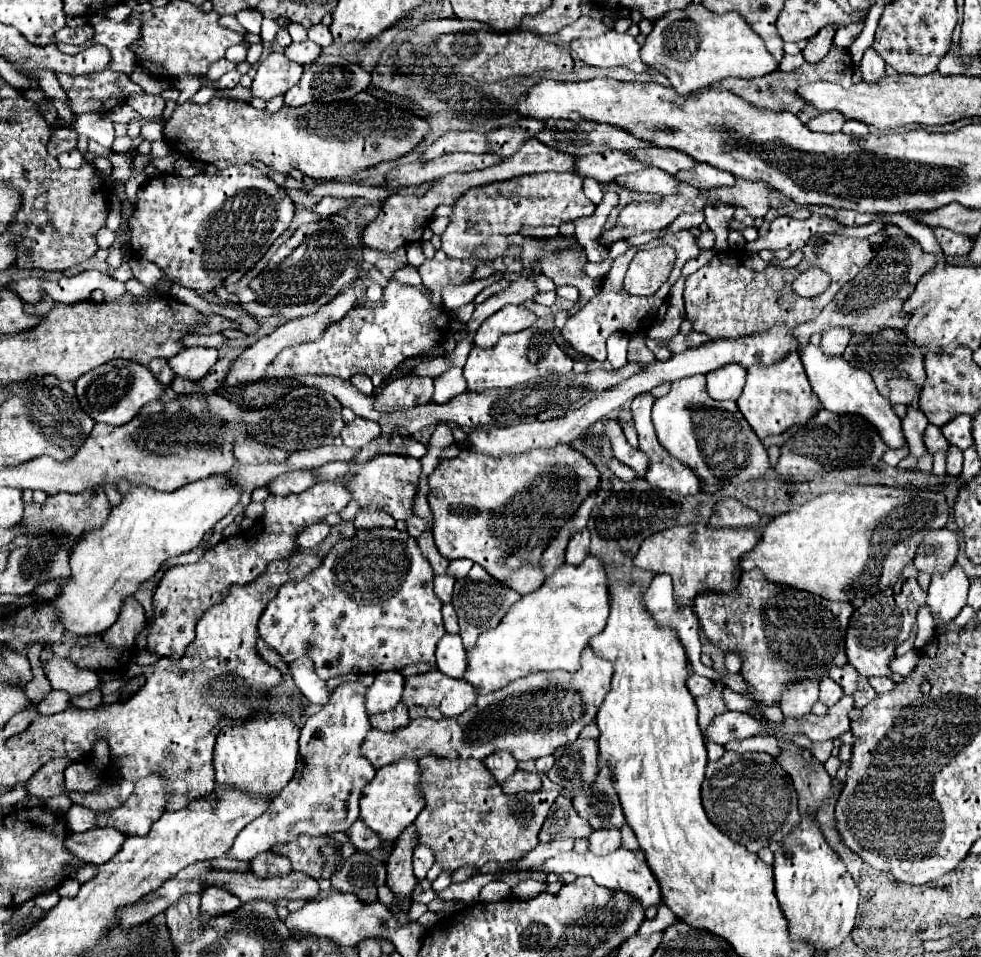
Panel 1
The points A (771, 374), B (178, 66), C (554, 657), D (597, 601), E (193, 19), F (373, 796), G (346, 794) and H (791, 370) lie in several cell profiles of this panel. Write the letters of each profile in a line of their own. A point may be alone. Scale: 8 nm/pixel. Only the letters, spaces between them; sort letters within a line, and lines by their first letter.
A H
B E
C D
F
G

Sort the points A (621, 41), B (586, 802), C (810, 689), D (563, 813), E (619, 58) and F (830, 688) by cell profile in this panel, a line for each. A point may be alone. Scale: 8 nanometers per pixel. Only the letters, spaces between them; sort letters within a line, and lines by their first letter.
A E
B
C
D
F

